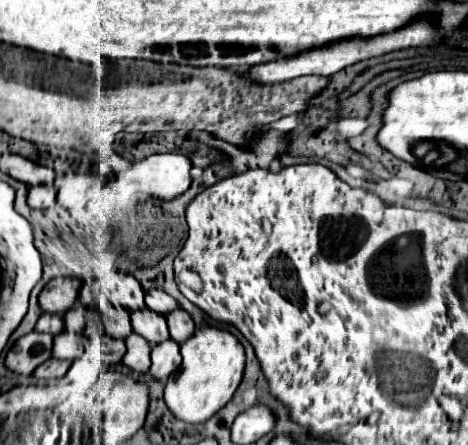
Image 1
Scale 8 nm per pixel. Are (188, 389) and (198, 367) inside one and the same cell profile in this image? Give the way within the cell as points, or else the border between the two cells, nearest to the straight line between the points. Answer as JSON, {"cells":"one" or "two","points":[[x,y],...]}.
{"cells":"one","points":[[191,378]]}

